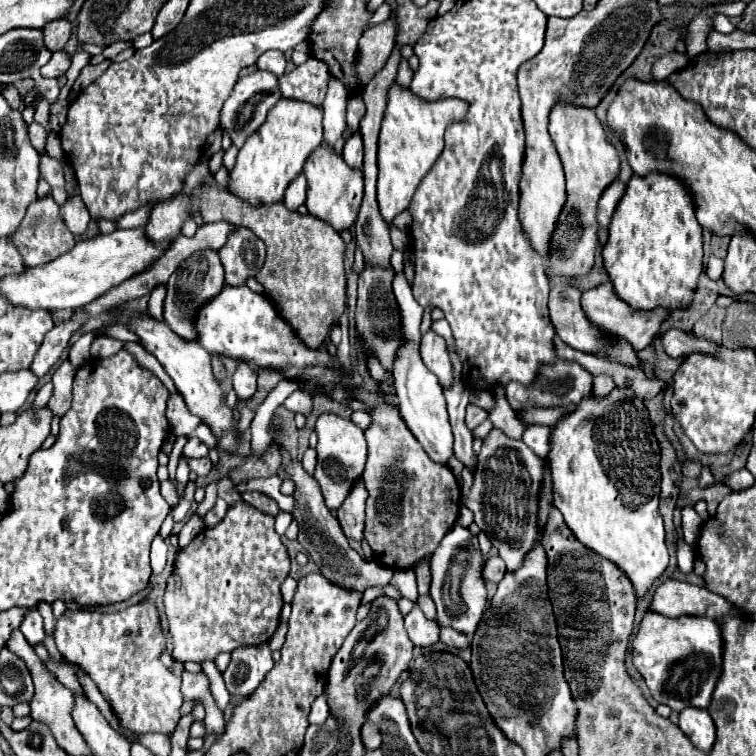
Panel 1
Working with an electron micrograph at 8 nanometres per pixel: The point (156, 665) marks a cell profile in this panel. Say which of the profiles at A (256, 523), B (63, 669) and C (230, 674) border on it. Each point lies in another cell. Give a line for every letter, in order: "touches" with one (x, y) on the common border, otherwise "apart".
A: touches (165, 628)
B: touches (69, 662)
C: apart

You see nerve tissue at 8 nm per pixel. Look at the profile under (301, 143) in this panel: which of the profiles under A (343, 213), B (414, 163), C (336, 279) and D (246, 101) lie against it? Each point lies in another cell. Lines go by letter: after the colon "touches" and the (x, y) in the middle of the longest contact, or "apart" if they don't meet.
A: touches (308, 156)
B: apart
C: touches (250, 206)
D: touches (262, 124)

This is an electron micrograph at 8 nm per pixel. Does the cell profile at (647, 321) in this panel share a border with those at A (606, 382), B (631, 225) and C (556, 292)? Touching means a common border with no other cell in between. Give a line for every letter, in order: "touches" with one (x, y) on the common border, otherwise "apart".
A: apart
B: touches (629, 307)
C: touches (603, 331)

